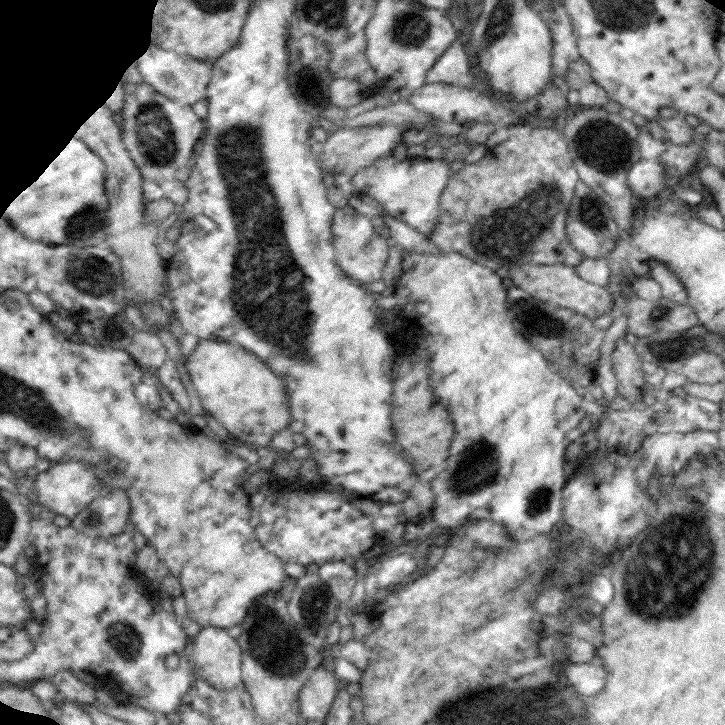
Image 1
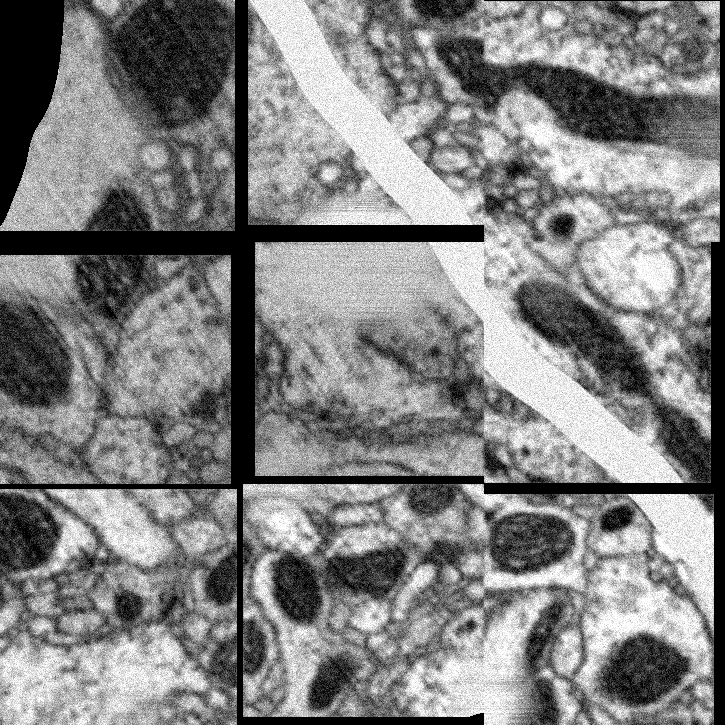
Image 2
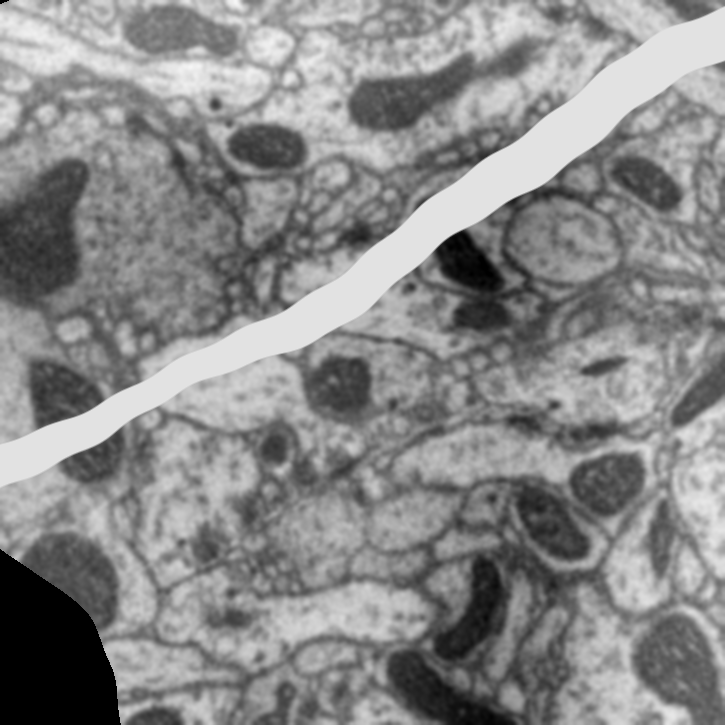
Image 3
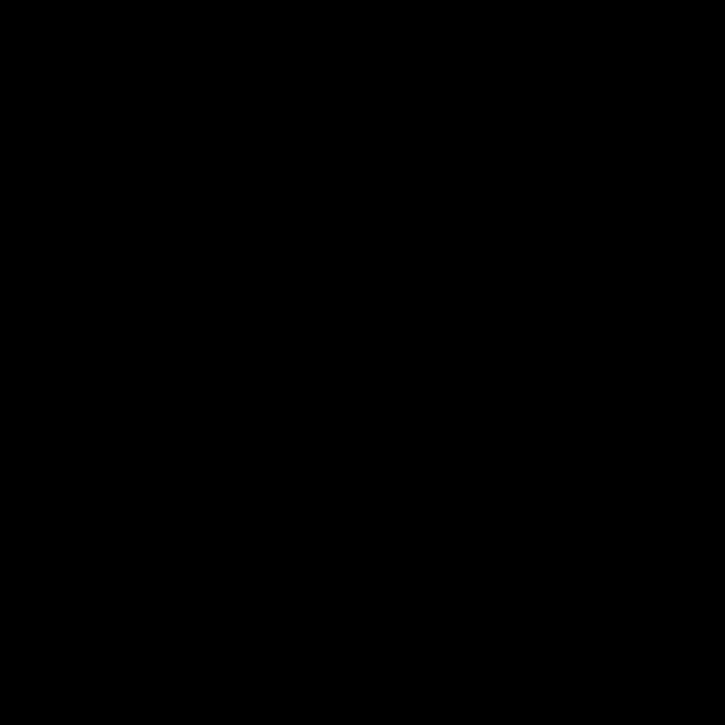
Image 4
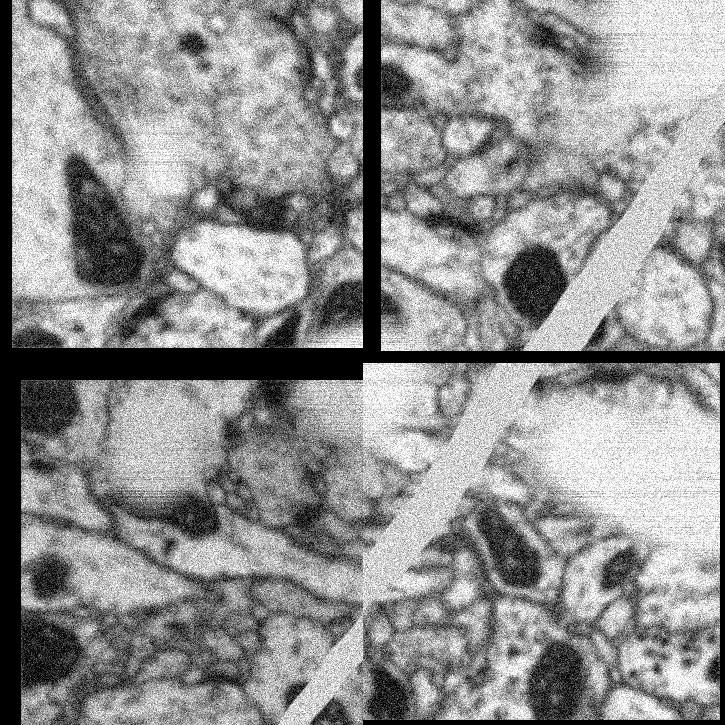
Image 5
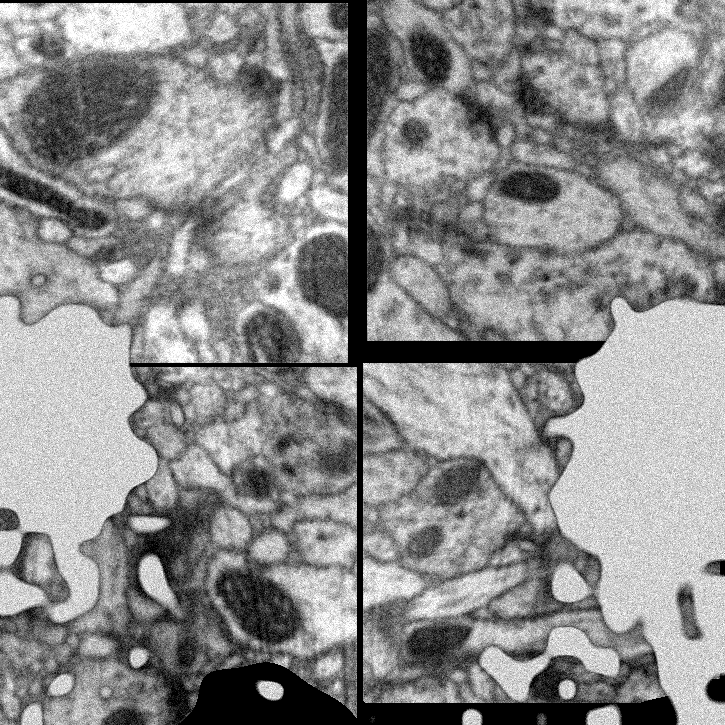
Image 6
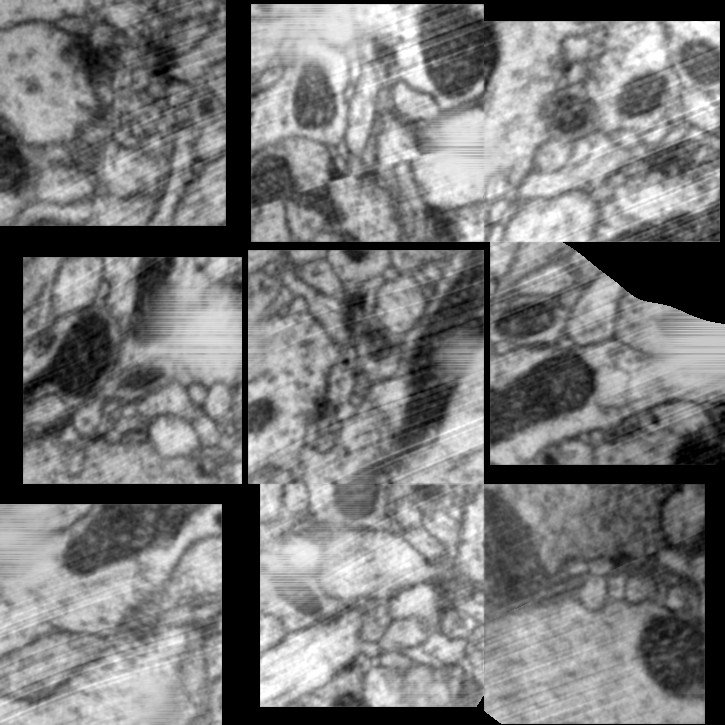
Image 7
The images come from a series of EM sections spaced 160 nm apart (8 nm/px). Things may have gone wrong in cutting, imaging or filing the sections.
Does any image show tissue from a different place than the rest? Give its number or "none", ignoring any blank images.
none

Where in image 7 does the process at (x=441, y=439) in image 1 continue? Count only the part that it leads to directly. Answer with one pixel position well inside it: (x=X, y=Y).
(x=38, y=669)

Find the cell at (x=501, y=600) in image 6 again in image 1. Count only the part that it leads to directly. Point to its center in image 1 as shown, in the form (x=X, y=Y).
(x=450, y=66)

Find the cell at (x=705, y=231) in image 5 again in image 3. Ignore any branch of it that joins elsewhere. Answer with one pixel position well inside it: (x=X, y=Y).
(x=583, y=180)

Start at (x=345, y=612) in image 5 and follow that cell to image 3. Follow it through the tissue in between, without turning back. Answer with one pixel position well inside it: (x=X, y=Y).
(x=314, y=658)

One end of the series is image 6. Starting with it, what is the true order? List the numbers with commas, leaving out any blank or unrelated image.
6, 1, 7, 2, 3, 5

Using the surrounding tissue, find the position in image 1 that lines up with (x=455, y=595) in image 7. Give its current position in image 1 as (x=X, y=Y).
(x=713, y=162)

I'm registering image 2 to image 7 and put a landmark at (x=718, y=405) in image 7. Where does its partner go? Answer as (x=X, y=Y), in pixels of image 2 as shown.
(x=706, y=673)

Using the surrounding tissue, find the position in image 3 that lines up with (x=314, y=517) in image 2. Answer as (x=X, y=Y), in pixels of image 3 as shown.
(x=394, y=593)

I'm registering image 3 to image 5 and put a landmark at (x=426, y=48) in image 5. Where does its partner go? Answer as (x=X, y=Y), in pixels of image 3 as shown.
(x=270, y=100)

